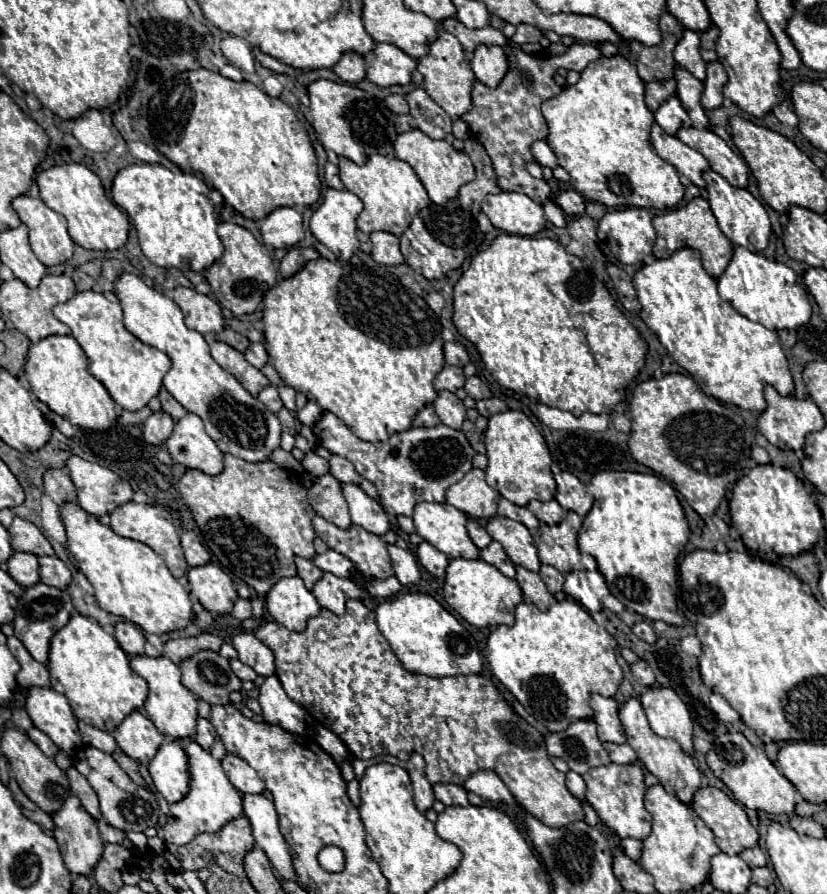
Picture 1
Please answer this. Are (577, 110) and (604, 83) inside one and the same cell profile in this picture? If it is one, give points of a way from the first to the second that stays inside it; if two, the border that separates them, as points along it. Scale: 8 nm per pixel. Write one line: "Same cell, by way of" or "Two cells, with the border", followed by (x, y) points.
Same cell, by way of (602, 91)

